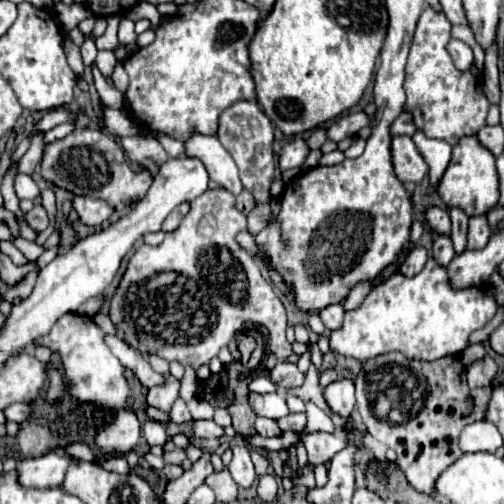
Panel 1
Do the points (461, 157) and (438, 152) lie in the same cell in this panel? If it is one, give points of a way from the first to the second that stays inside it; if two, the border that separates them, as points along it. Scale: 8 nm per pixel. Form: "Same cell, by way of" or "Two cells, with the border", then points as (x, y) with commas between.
Two cells, with the border (437, 188), (438, 184), (440, 184), (440, 180), (442, 180), (444, 172), (446, 172), (446, 168), (448, 168), (448, 164), (450, 164), (453, 147)

